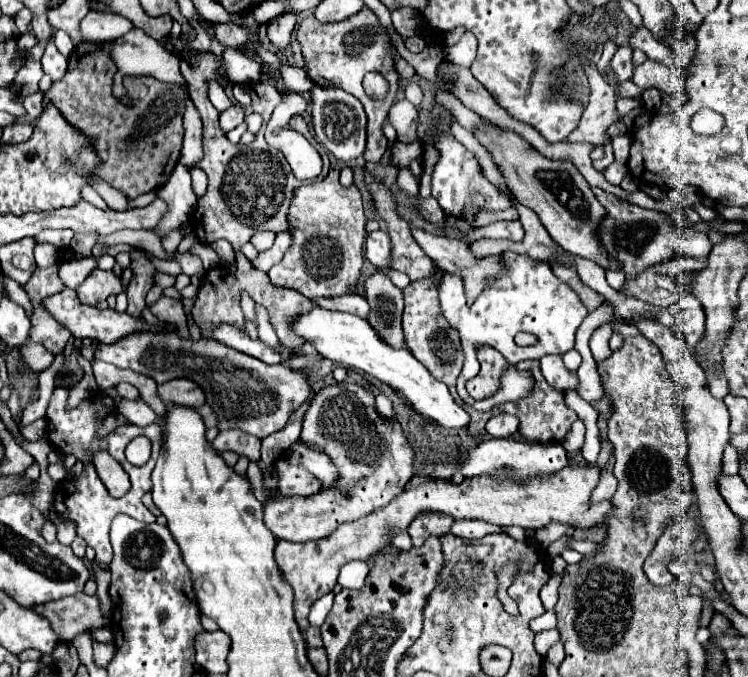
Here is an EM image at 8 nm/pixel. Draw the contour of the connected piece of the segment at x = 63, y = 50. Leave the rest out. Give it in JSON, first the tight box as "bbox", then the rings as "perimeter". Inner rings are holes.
{"bbox":[54,30,75,56],"perimeter":[[[57,30],[55,32],[54,42],[57,49],[64,56],[69,56],[75,47],[69,35],[62,30]]]}

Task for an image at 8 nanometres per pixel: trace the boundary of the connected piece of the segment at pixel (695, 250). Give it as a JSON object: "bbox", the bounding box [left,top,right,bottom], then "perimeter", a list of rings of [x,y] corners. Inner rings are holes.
{"bbox":[592,187,712,275],"perimeter":[[[592,187],[592,191],[608,211],[608,215],[604,217],[602,227],[600,227],[602,247],[624,265],[626,275],[638,275],[646,267],[662,263],[666,259],[672,259],[678,253],[686,253],[694,259],[706,259],[708,257],[712,243],[710,243],[706,233],[686,229],[680,235],[674,221],[668,215],[658,213],[658,211],[650,211],[650,209],[642,209],[638,205],[622,201],[616,195],[602,191],[600,187]]]}

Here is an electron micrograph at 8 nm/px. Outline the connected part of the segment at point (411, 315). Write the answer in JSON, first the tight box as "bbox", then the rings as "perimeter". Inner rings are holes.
{"bbox":[402,269,464,401],"perimeter":[[[438,269],[432,279],[414,281],[404,289],[406,307],[404,307],[402,329],[404,329],[404,337],[406,337],[406,345],[408,345],[410,353],[416,355],[416,359],[432,373],[434,379],[446,383],[454,401],[458,401],[460,397],[456,393],[456,377],[460,375],[464,355],[460,349],[458,333],[446,323],[446,319],[442,317],[440,305],[438,305],[438,285],[440,285],[442,275],[444,275],[444,271]]]}

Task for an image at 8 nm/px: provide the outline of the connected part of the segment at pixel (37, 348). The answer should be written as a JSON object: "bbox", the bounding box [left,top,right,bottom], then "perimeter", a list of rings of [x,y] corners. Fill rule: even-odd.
{"bbox":[20,341,54,371],"perimeter":[[[28,341],[26,345],[20,347],[20,359],[26,363],[28,371],[44,371],[52,365],[54,355],[46,351],[46,347],[42,347],[40,343]]]}

